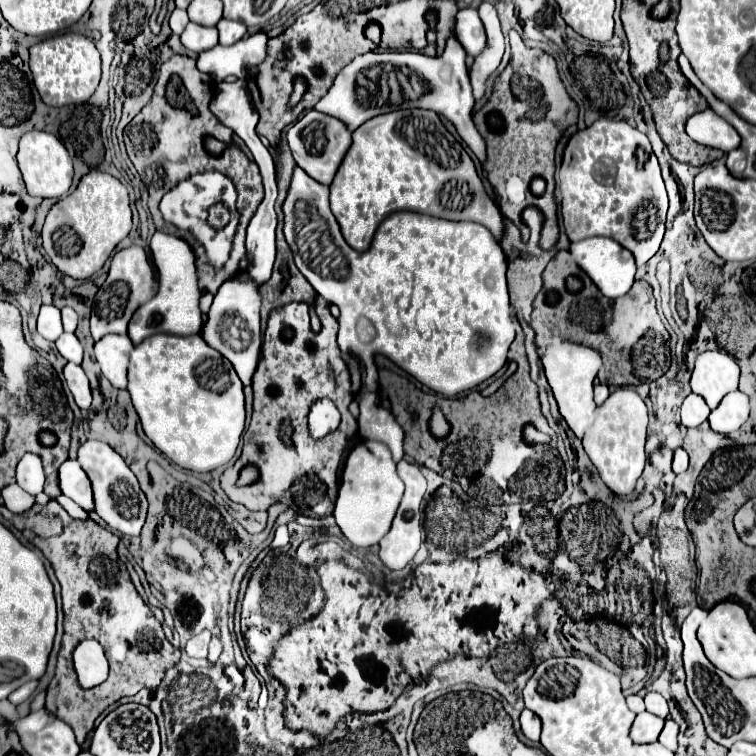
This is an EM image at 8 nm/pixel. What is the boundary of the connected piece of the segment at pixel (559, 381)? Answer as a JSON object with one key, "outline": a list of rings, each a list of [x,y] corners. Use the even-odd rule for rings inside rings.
{"outline":[[[553,341],[553,365],[549,371],[549,385],[557,399],[559,413],[579,439],[583,437],[585,427],[593,419],[593,411],[597,407],[593,401],[593,379],[599,367],[601,367],[601,355],[595,349],[575,345],[569,341]]]}

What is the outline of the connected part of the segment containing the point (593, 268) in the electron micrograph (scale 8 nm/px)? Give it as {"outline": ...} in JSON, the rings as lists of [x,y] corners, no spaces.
{"outline":[[[589,237],[585,241],[577,241],[571,243],[571,255],[577,261],[577,265],[591,277],[591,281],[599,287],[599,291],[609,297],[609,299],[617,299],[623,297],[631,285],[633,285],[633,277],[635,277],[635,259],[633,255],[617,245],[613,239],[609,237]]]}

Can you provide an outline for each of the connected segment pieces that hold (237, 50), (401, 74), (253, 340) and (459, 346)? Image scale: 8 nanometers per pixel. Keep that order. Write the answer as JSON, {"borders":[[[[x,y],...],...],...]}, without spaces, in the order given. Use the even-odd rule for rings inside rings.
{"borders":[[[[255,33],[231,47],[215,45],[213,49],[199,53],[197,67],[215,81],[223,81],[229,75],[247,75],[251,67],[257,67],[265,61],[267,41],[269,37],[265,33]]],[[[455,35],[447,39],[445,53],[441,57],[427,57],[423,53],[411,53],[411,51],[383,51],[383,53],[369,51],[365,55],[357,55],[349,65],[341,69],[331,89],[316,103],[315,110],[327,115],[337,115],[349,127],[349,131],[355,131],[359,125],[363,125],[367,119],[375,115],[399,109],[399,89],[401,89],[403,109],[421,107],[445,115],[455,125],[461,139],[471,147],[471,151],[483,163],[485,143],[471,119],[475,99],[471,93],[465,59],[467,53],[461,47],[461,43],[457,43]]],[[[227,281],[219,287],[217,297],[219,295],[237,295],[237,311],[231,311],[231,305],[227,305],[227,301],[223,305],[223,299],[213,301],[201,335],[207,341],[207,345],[217,349],[225,359],[229,359],[233,363],[243,385],[251,385],[257,363],[259,363],[259,347],[261,347],[261,319],[259,319],[261,301],[255,299],[255,283],[253,281],[247,281],[247,283],[237,283],[237,281],[229,283]]],[[[295,165],[285,199],[305,199],[313,203],[319,215],[329,223],[333,243],[345,251],[347,271],[343,277],[337,279],[313,275],[311,283],[313,287],[325,287],[325,295],[333,295],[333,303],[341,309],[337,343],[343,353],[351,353],[363,367],[373,361],[375,353],[383,353],[431,391],[445,397],[455,397],[463,391],[475,389],[505,365],[505,347],[509,351],[511,339],[515,337],[513,321],[517,321],[517,317],[513,317],[513,307],[509,303],[505,253],[495,235],[485,225],[471,221],[455,223],[431,215],[401,211],[389,215],[379,225],[369,251],[355,253],[355,249],[345,243],[335,215],[331,215],[327,185],[317,183],[301,167]],[[359,317],[367,317],[373,323],[375,337],[371,341],[361,339],[357,331]]]]}

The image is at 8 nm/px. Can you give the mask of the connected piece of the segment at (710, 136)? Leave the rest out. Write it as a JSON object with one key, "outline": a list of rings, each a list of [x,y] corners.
{"outline":[[[705,109],[689,117],[687,133],[691,135],[693,141],[707,145],[707,147],[721,149],[725,153],[737,149],[741,143],[739,133],[725,119],[715,115],[711,109]]]}

